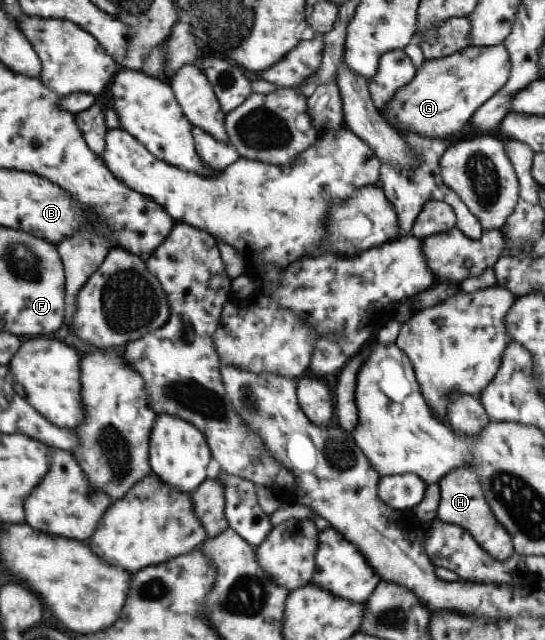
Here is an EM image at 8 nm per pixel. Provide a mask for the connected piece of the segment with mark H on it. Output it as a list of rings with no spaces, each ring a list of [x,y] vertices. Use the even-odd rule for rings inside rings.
[[[459,466],[451,470],[449,474],[443,475],[436,483],[438,485],[440,496],[436,509],[436,518],[447,523],[453,523],[462,527],[489,555],[493,561],[507,561],[515,556],[512,547],[511,537],[504,530],[504,527],[493,517],[492,509],[487,505],[483,497],[483,490],[477,474],[469,466]]]

